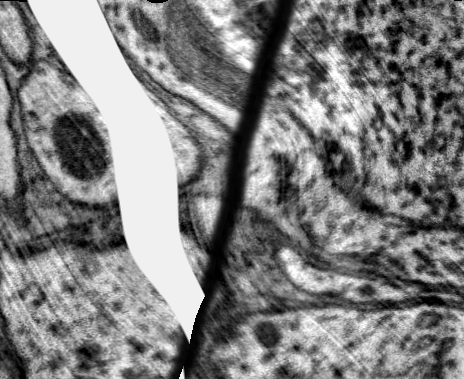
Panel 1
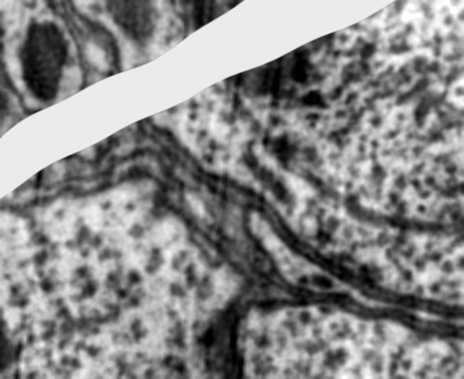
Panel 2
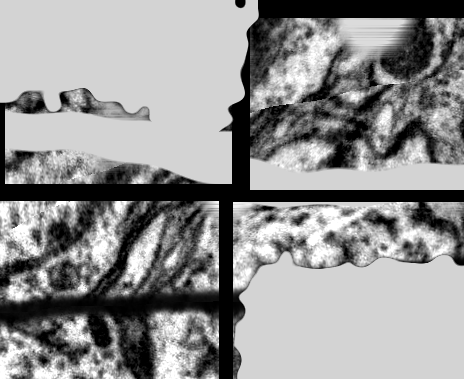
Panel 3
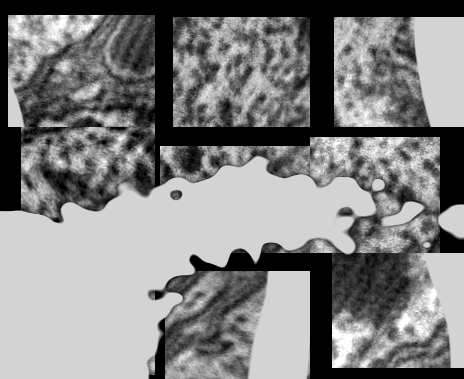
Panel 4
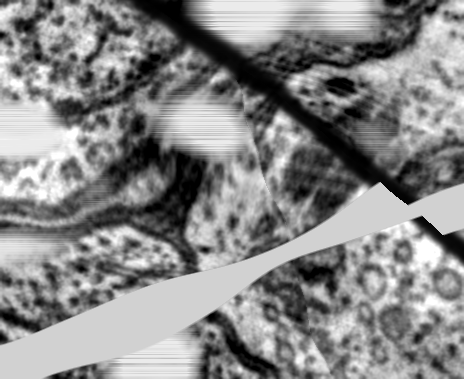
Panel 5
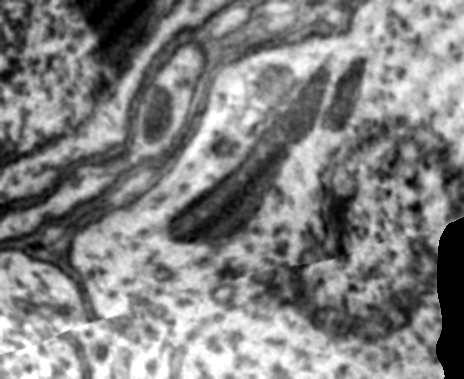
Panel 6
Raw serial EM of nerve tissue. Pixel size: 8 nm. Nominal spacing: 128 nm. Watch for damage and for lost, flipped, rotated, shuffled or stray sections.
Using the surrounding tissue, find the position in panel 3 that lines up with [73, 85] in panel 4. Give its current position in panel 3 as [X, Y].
[349, 77]

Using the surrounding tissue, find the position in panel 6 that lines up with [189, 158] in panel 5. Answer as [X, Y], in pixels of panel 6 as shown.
[92, 217]

